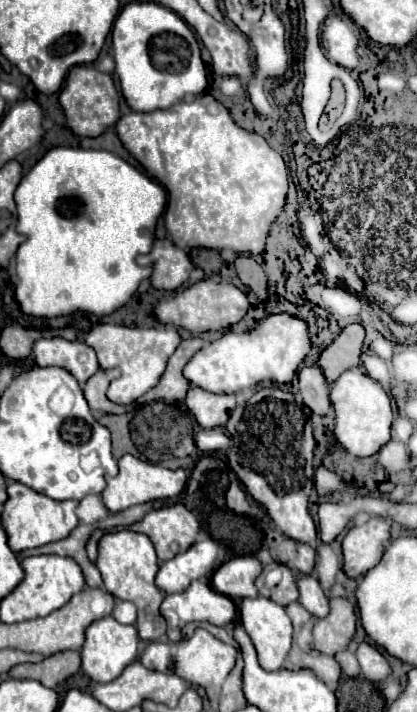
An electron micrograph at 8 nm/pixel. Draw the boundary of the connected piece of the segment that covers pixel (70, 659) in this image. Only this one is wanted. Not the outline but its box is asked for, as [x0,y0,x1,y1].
[8,650,80,688]

